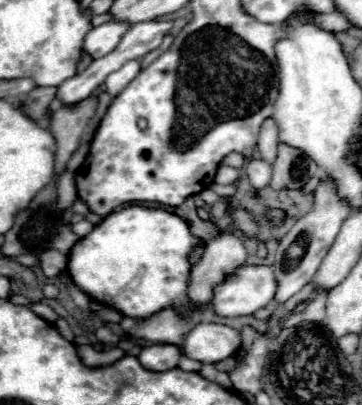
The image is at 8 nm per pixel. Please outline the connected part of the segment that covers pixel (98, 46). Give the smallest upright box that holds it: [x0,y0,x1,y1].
[84,21,132,59]

